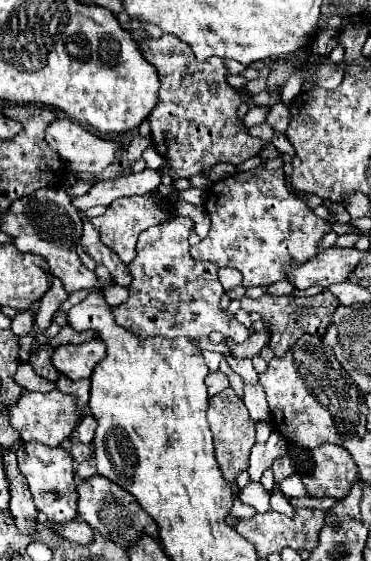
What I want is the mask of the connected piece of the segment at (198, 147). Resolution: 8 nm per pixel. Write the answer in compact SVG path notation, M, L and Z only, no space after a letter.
M163 34L161 38L147 36L139 40L139 50L145 60L157 68L161 80L159 104L147 118L153 146L165 158L163 168L157 170L159 176L169 176L175 182L179 178L203 174L219 162L237 166L261 152L263 142L253 138L237 116L239 106L249 102L251 94L227 84L229 70L221 58L199 62L189 44L177 40L173 34Z

